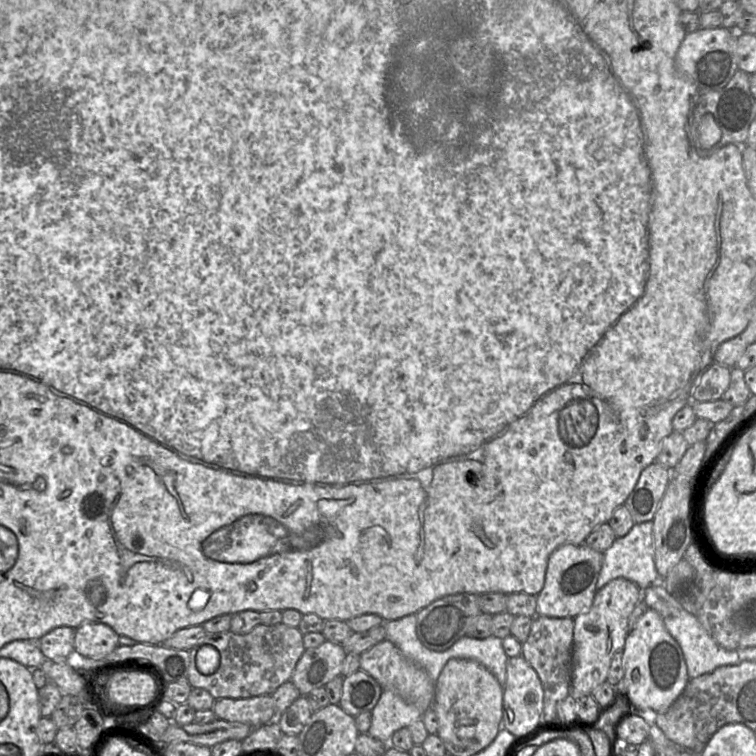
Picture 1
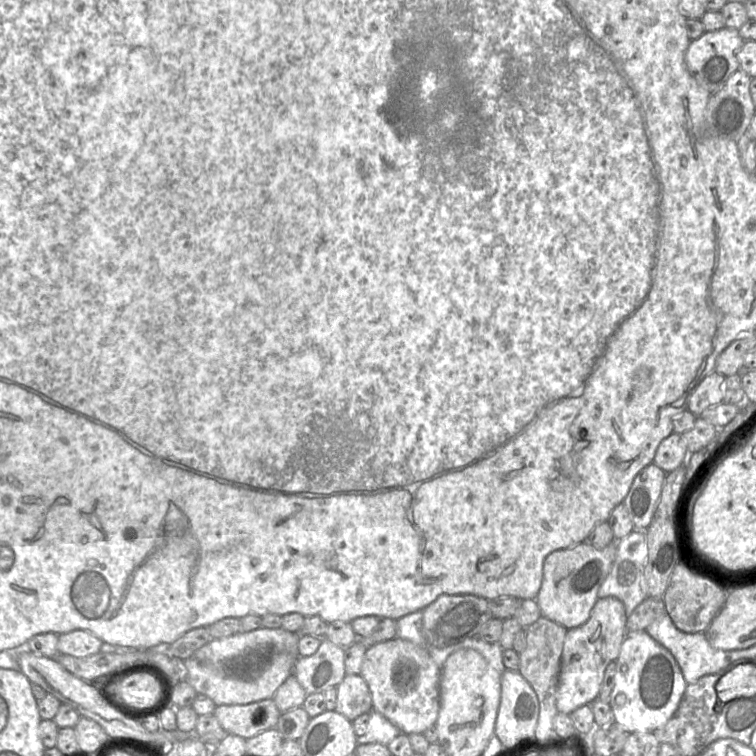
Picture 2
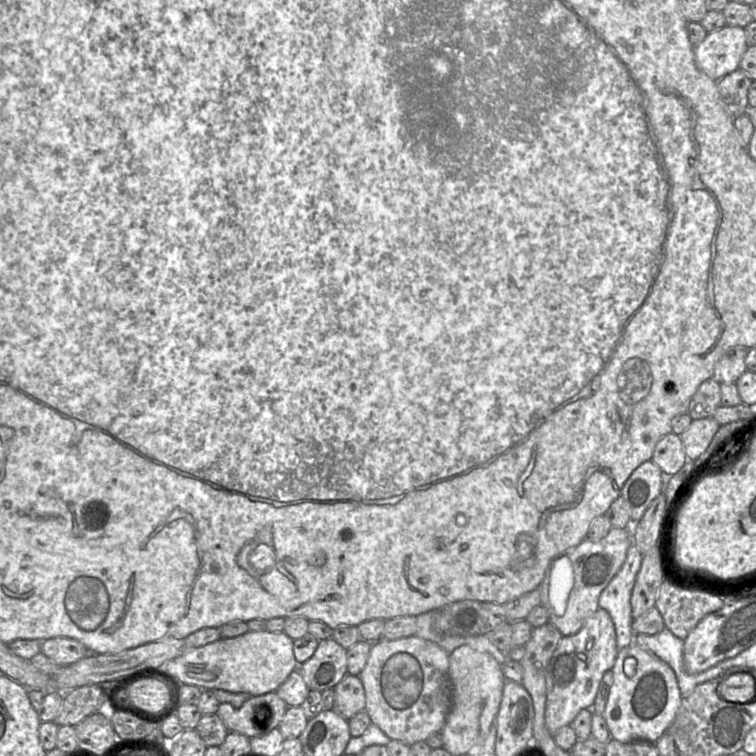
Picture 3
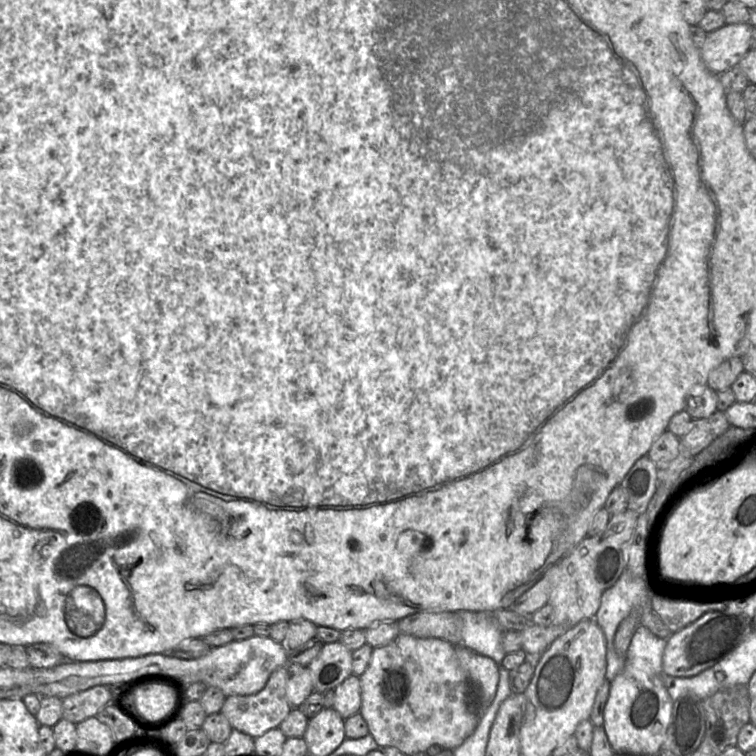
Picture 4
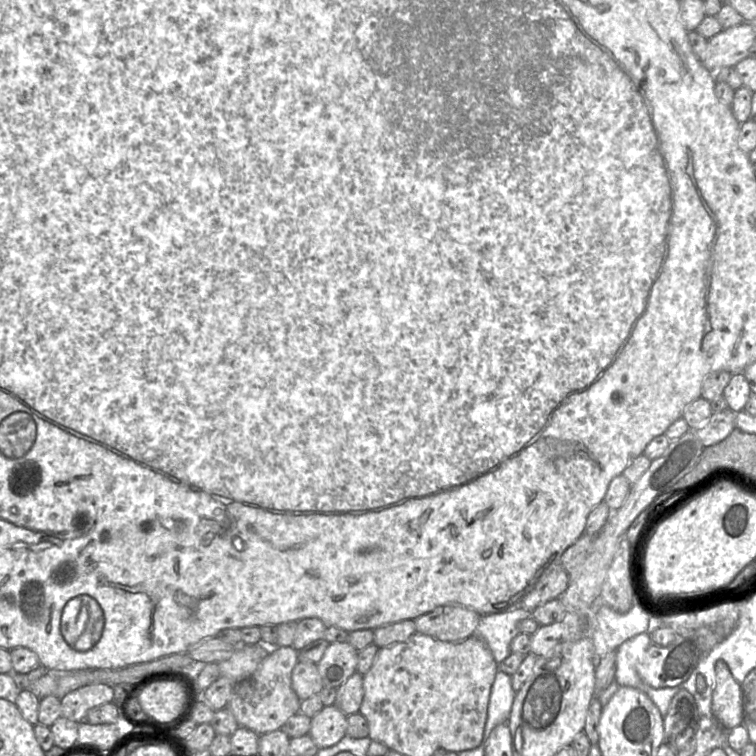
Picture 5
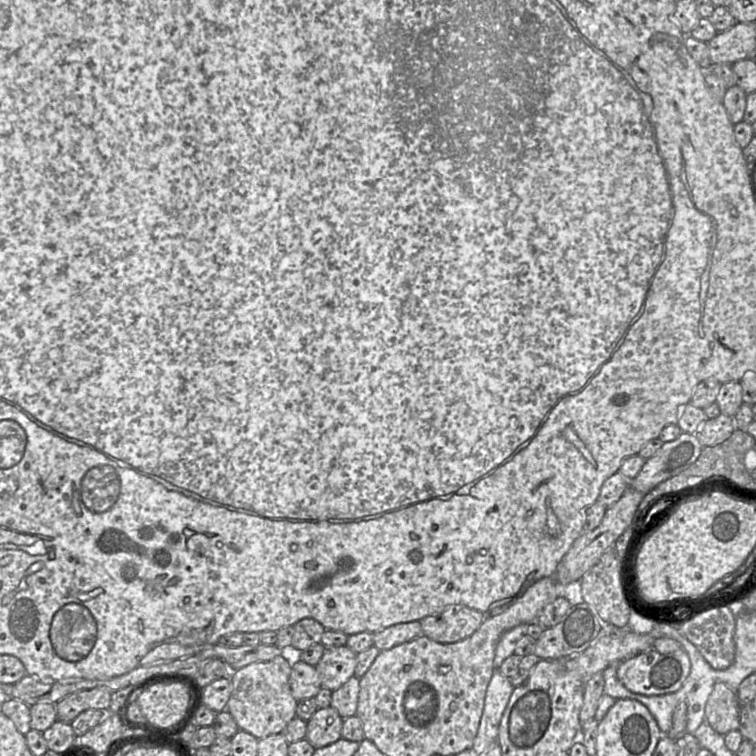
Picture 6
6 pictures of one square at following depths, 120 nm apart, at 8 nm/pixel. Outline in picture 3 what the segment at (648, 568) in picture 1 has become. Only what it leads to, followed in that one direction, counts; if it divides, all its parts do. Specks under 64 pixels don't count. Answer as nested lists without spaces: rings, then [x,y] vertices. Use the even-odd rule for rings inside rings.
[[[632,544],[622,567],[601,592],[598,600],[599,608],[606,610],[611,616],[618,650],[634,643],[630,599],[642,556]]]

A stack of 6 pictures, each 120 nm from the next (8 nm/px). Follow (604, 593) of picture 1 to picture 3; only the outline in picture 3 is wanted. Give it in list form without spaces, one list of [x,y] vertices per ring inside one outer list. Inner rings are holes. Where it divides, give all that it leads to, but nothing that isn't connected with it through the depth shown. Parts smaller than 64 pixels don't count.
[[[598,608],[598,610],[585,621],[577,633],[561,638],[545,671],[545,724],[553,736],[560,728],[570,725],[582,709],[591,708],[602,677],[606,671],[612,669],[617,653],[618,648],[613,621],[610,614],[601,608]]]

